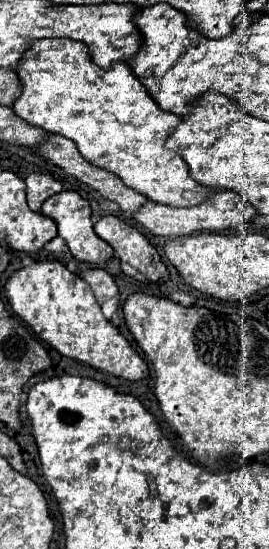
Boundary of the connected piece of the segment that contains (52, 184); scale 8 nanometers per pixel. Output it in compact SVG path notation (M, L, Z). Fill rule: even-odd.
M30 173L26 177L26 185L28 185L28 189L26 189L28 207L32 211L40 211L42 203L48 197L52 197L52 195L56 195L56 193L62 191L62 185L56 179L44 175L44 173Z

